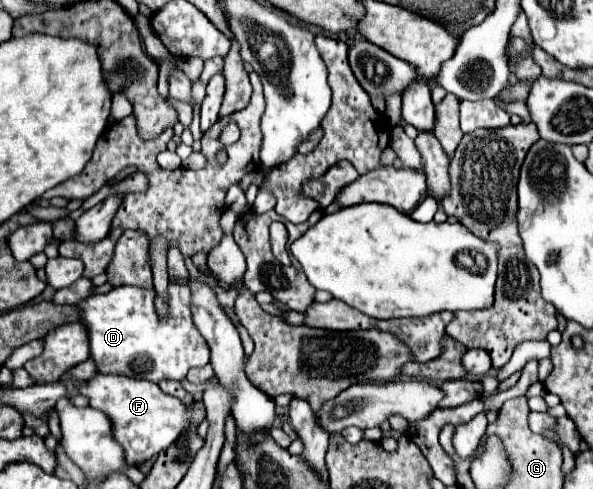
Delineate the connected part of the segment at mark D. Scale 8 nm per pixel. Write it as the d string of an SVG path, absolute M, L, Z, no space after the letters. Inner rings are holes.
M187 284L169 286L169 320L159 322L153 308L155 290L135 286L119 286L107 294L93 294L77 304L89 334L91 358L97 364L97 374L127 374L159 382L161 378L183 380L195 366L209 362L209 348L191 318L191 292Z

